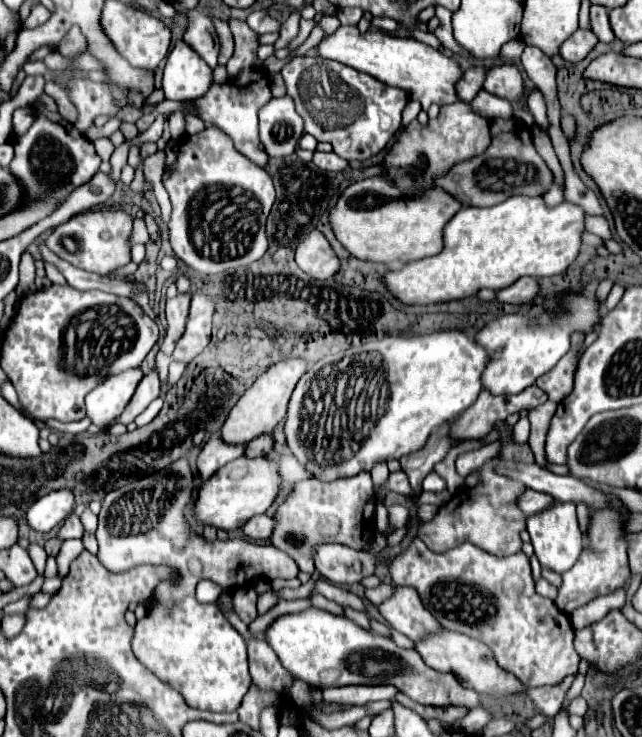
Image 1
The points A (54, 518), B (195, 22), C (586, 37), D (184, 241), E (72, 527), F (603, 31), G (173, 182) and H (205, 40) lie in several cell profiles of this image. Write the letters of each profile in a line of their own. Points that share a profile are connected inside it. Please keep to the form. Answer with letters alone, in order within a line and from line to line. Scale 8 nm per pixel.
A
B H
C
D G
E
F

